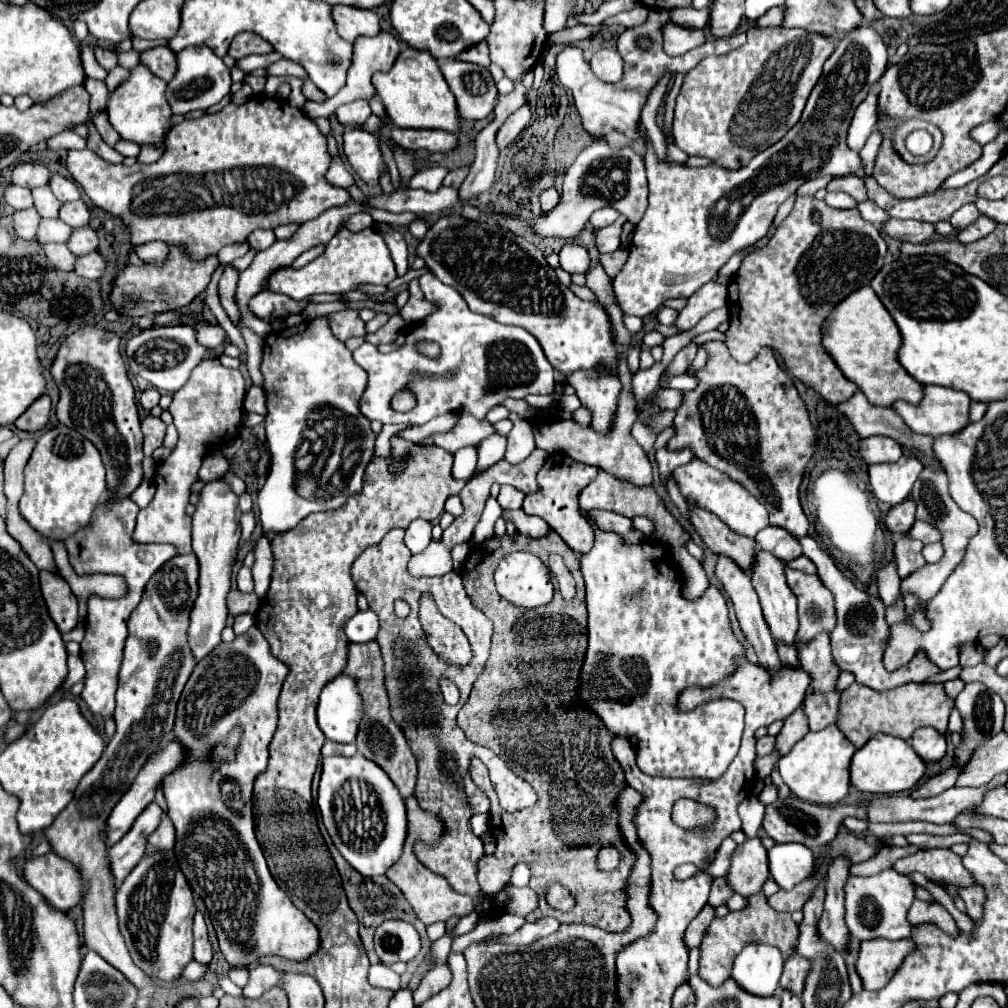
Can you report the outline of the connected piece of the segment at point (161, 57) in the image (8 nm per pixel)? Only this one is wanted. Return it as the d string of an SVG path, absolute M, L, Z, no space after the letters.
M167 46L145 50L141 54L141 64L147 66L155 76L159 76L165 82L169 82L175 76L175 70L177 70L175 52L169 50Z

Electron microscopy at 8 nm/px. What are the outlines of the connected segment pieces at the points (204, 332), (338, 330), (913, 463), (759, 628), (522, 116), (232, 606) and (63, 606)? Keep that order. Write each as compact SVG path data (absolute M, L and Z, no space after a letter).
M211 324L209 326L201 326L197 330L197 340L203 346L209 346L209 348L221 346L225 342L225 338L227 338L227 334L225 334L225 330L219 324L215 324L215 326L211 326Z
M339 310L333 314L325 316L329 320L329 328L335 334L335 338L339 338L341 342L345 342L351 336L365 336L365 322L357 316L355 310Z
M901 456L893 464L871 464L869 480L873 494L891 506L907 500L917 476L921 474L923 464L913 458Z
M719 558L717 564L715 564L715 576L717 580L723 584L725 592L731 596L733 600L733 606L735 606L735 614L739 618L739 624L741 624L741 630L745 634L745 638L753 644L755 652L757 652L757 658L759 658L759 664L767 666L767 668L779 668L779 656L775 652L775 642L771 638L771 632L767 630L767 622L763 618L763 612L761 612L761 604L759 604L759 598L755 594L755 588L751 586L751 578L729 558Z
M529 104L521 106L517 112L513 112L513 114L507 118L507 122L499 128L499 134L497 134L497 138L495 138L499 150L507 148L507 146L521 134L521 130L529 124L529 120L531 120Z
M231 588L227 594L227 610L231 616L243 614L243 612L257 612L261 606L261 600L255 594L243 594L237 588Z
M41 570L39 578L41 578L41 592L49 608L49 616L53 618L53 622L61 632L73 630L79 622L79 616L77 616L77 600L69 584L57 574L51 574L47 570Z

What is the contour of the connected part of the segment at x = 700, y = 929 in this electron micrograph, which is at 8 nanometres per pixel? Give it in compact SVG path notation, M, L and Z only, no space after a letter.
M705 908L699 912L699 916L689 924L689 928L685 930L685 942L687 942L687 948L691 950L695 946L701 944L703 935L705 934L705 930L707 930L707 926L709 926L709 912L705 912Z

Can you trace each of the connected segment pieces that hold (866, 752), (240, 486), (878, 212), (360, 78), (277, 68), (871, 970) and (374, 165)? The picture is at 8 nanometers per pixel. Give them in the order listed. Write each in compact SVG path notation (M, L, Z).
M875 734L863 748L855 752L849 764L851 784L861 792L871 792L871 794L895 794L911 790L917 786L923 772L925 772L925 762L913 752L909 742L887 734Z
M227 470L227 472L221 476L221 480L227 480L227 482L229 482L229 486L231 486L237 494L243 494L243 492L245 492L245 488L247 488L247 486L245 486L245 482L243 482L237 474L233 474L231 470Z
M871 200L861 202L857 208L859 208L861 216L863 216L867 222L873 222L873 224L877 224L877 226L881 226L881 224L885 224L885 222L889 220L889 216L887 216L879 206L875 206L875 202L871 202Z
M379 32L379 34L375 34L375 38L367 38L367 36L357 38L353 46L355 46L355 58L353 58L353 62L351 62L351 70L347 72L347 84L345 84L345 88L343 88L337 96L325 100L325 104L305 102L303 112L305 112L309 118L331 116L331 114L337 110L337 106L341 106L341 104L347 104L347 102L353 102L353 100L359 100L359 98L365 98L365 100L367 100L367 98L375 96L375 88L373 88L373 84L371 84L371 76L373 76L377 70L381 70L381 72L389 70L389 68L393 66L395 58L397 58L397 54L401 52L399 40L397 40L393 34L389 34L389 32Z
M279 60L267 68L267 76L295 76L301 82L307 80L307 72L293 60Z
M875 938L871 942L861 942L855 970L863 982L863 988L881 990L891 980L911 948L913 942L909 940L891 942L885 938Z
M347 128L343 140L345 140L343 144L345 156L349 158L349 164L353 166L355 174L369 186L379 186L381 176L387 174L389 168L383 160L377 138L369 132Z

